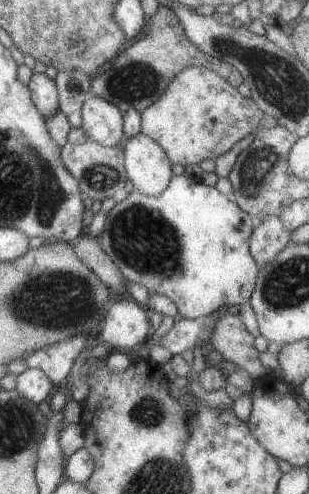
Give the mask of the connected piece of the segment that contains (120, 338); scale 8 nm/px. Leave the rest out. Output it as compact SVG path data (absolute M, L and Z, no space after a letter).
M120 298L108 307L101 329L90 340L110 344L112 351L120 352L146 345L149 316L149 310L135 300Z

